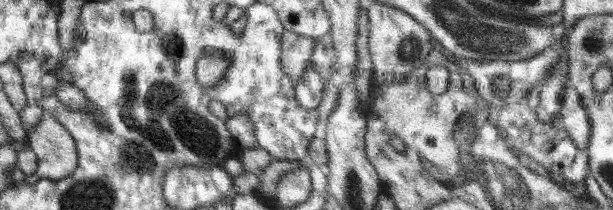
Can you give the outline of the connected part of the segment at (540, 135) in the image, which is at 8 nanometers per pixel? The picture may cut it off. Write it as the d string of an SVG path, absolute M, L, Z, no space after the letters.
M527 99L506 105L498 110L496 127L501 130L503 137L508 140L508 144L517 154L534 159L551 172L554 178L567 185L580 182L588 177L589 157L587 152L578 149L574 141L568 137L567 131L562 128L562 124L556 127L552 126L551 121L541 122L535 110L528 106Z

